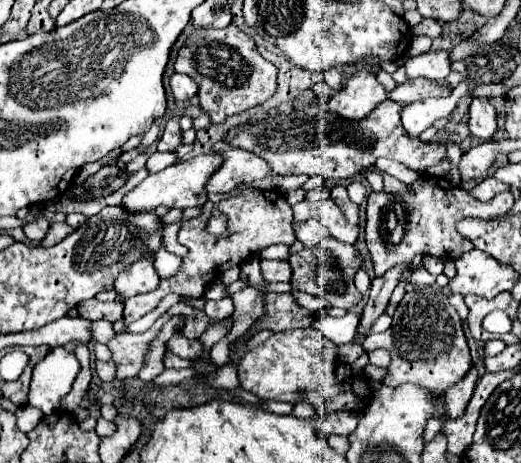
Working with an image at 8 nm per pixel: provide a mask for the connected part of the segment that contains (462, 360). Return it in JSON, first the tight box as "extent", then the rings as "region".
{"extent":[363,285,473,397],"region":[[[425,285],[415,291],[407,291],[393,315],[391,327],[383,333],[371,333],[363,341],[363,347],[365,351],[383,347],[391,353],[391,365],[387,367],[383,385],[395,389],[409,381],[429,389],[435,397],[445,397],[445,391],[461,381],[473,367],[461,319],[439,285]]]}

